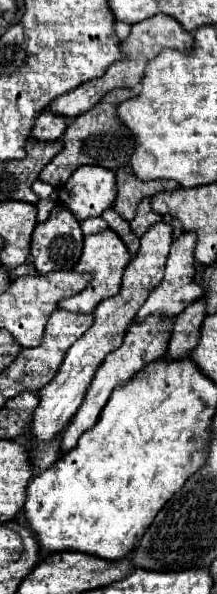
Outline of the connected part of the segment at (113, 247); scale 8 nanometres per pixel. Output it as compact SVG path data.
M106 229L106 231L102 231L102 233L84 237L82 257L80 257L80 261L76 263L74 271L86 271L86 273L90 273L90 275L92 275L92 281L90 281L90 283L86 285L86 289L82 289L78 295L58 301L58 307L60 307L60 309L66 309L66 311L72 311L72 313L84 313L84 315L86 315L86 313L92 313L102 299L108 299L108 297L112 297L112 295L116 295L116 293L120 291L122 273L124 273L124 267L128 265L128 261L130 261L128 249L126 249L126 245L122 243L122 239L120 239L114 231Z

